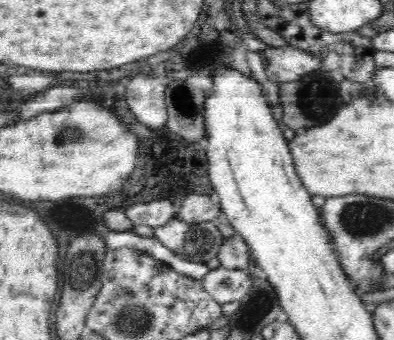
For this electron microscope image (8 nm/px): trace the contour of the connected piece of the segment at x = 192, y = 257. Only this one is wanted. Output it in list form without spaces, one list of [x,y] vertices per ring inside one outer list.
[[[173,218],[165,225],[154,228],[154,238],[160,240],[174,254],[182,256],[188,261],[199,261],[205,263],[214,259],[219,254],[220,246],[225,240],[220,233],[220,223],[216,219],[200,223],[184,223],[180,219]]]

